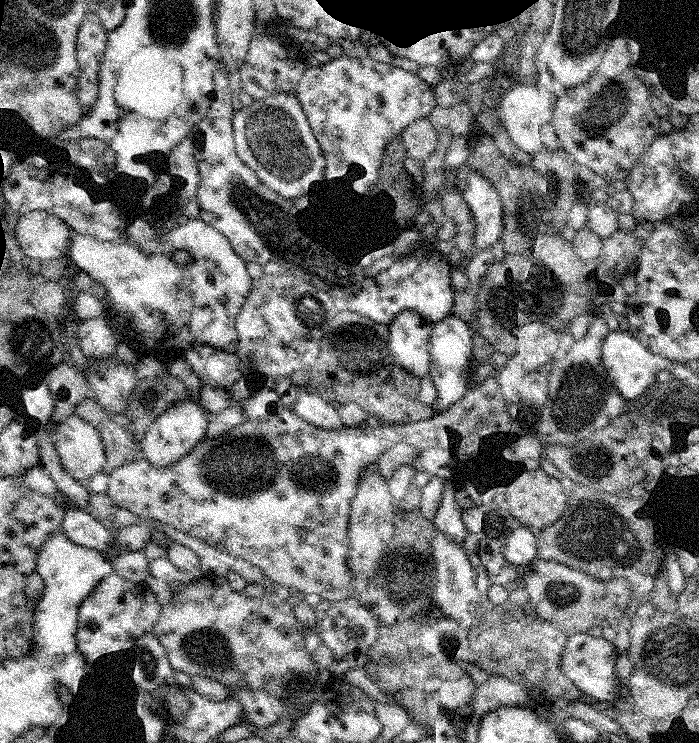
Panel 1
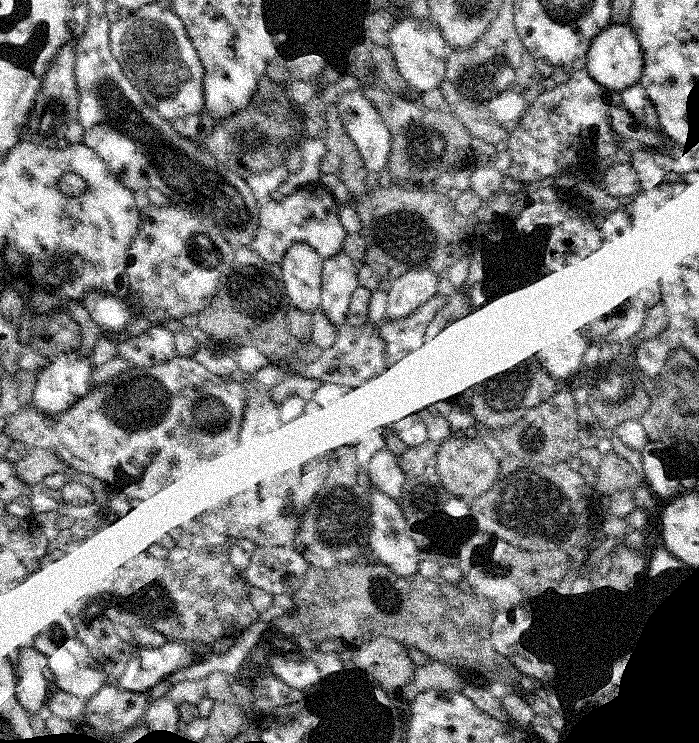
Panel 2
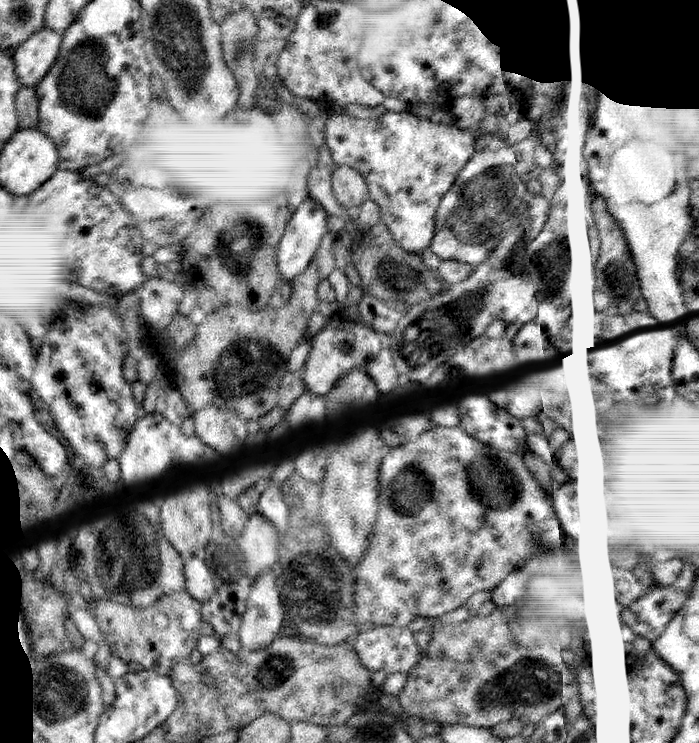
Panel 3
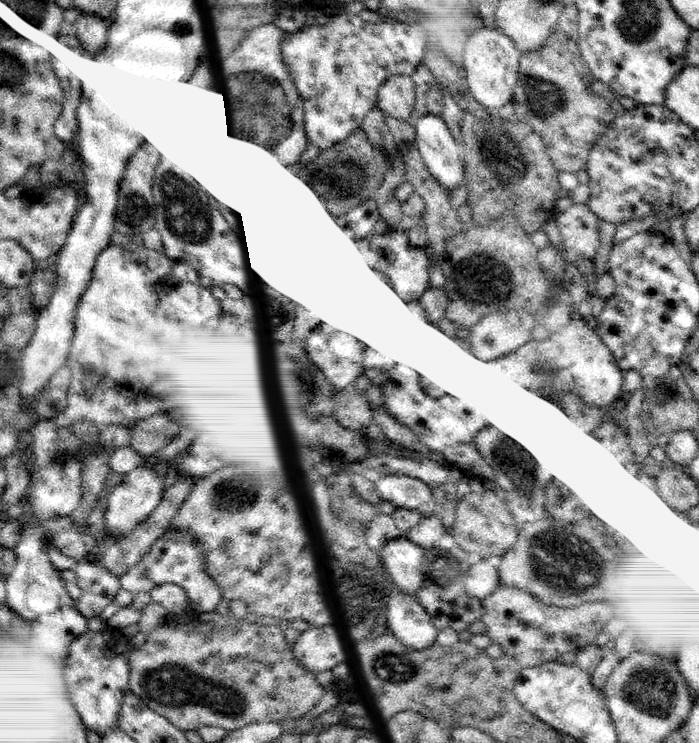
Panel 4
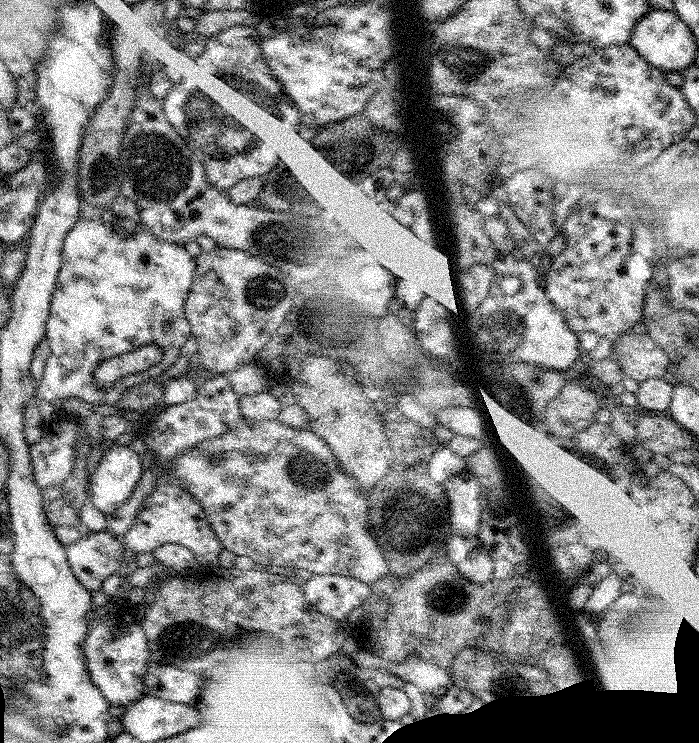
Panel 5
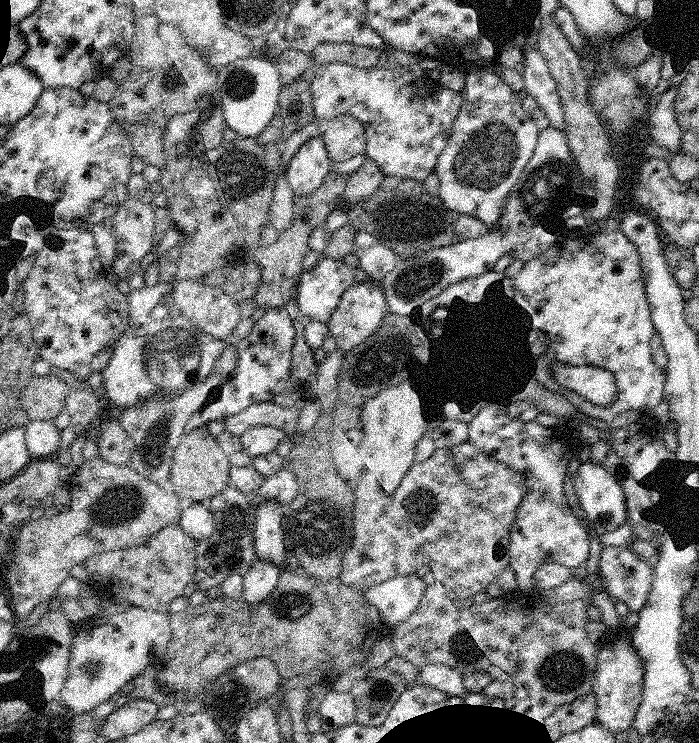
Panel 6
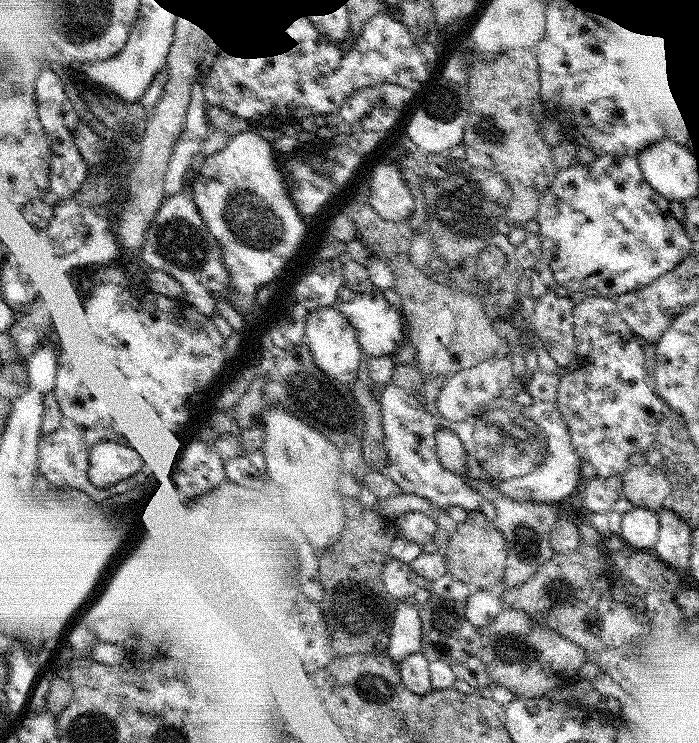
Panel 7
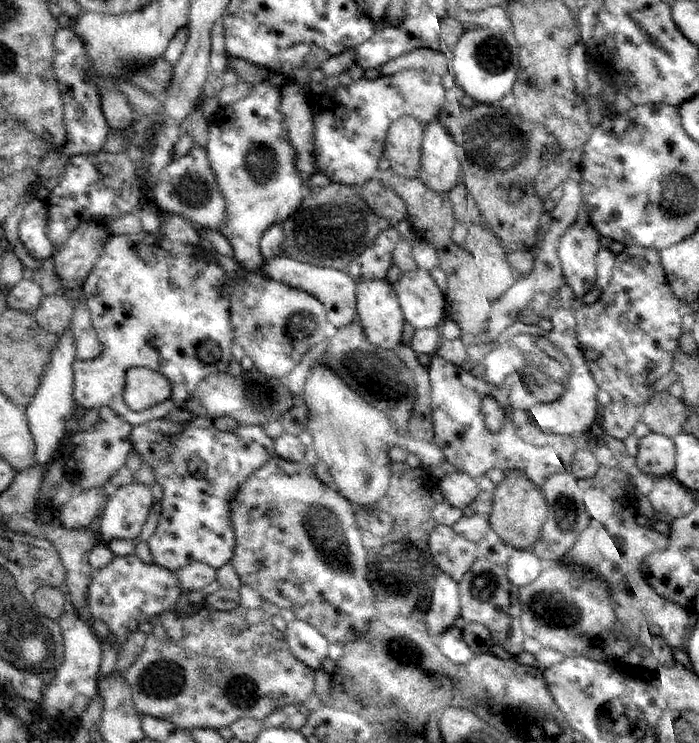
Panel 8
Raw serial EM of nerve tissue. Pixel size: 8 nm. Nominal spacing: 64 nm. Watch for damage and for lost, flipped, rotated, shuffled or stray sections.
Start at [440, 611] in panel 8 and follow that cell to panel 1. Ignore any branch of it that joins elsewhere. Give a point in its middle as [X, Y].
[449, 519]

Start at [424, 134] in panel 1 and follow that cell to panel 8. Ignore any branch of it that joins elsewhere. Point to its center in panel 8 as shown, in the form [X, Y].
[404, 149]

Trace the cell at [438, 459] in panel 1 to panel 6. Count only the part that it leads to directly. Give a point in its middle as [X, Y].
[258, 441]

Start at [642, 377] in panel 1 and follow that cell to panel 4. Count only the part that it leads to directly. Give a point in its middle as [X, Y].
[575, 361]

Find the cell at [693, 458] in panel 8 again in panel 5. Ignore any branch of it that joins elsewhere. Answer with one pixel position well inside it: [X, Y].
[688, 408]

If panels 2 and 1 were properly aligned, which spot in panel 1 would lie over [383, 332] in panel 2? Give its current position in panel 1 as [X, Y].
[499, 405]

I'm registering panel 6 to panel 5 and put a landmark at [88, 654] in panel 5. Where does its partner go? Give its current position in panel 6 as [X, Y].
[646, 668]

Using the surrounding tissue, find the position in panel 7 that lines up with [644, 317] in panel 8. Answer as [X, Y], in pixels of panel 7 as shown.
[626, 389]

